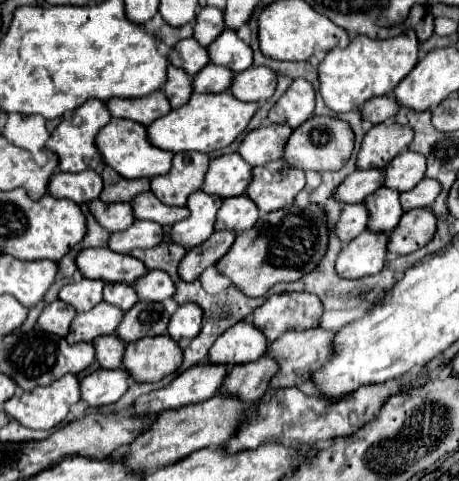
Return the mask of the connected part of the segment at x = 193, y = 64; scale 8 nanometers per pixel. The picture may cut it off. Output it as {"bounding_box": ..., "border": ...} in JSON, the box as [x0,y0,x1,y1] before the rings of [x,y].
{"bounding_box":[169,37,211,77],"border":[[[193,37],[191,39],[183,39],[175,45],[173,53],[169,55],[169,61],[187,71],[191,77],[197,75],[205,65],[211,63],[211,59],[207,59],[207,49],[201,47]]]}

